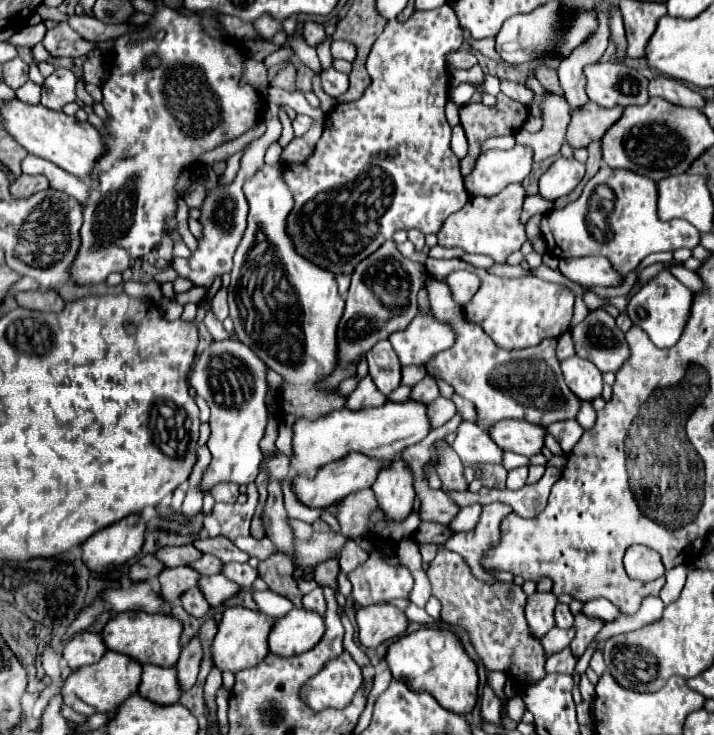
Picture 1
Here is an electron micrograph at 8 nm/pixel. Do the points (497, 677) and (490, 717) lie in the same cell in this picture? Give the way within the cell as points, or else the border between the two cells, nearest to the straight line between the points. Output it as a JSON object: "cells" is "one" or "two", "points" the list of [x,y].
{"cells":"two","points":[[488,682],[491,684],[493,691],[496,691],[496,694],[500,696],[500,698],[502,699],[503,707]]}

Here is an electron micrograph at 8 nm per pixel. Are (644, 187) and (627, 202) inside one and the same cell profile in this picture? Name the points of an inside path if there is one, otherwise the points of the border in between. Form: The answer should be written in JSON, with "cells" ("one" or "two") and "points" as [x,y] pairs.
{"cells":"one","points":[[634,197]]}

